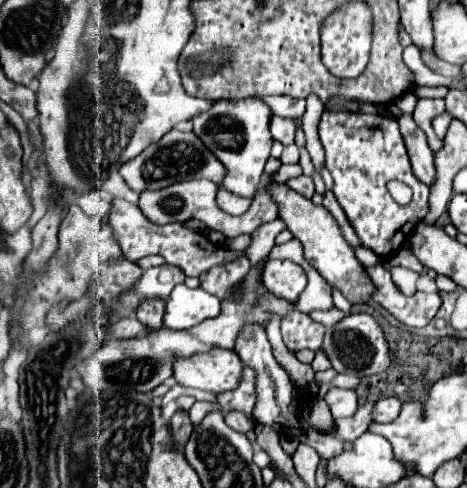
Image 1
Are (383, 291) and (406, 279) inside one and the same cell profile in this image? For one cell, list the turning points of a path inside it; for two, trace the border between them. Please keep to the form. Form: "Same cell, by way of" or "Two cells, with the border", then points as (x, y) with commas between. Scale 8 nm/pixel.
Two cells, with the border (390, 268), (392, 280), (399, 287), (399, 291), (403, 291), (405, 295), (414, 295), (417, 291)

